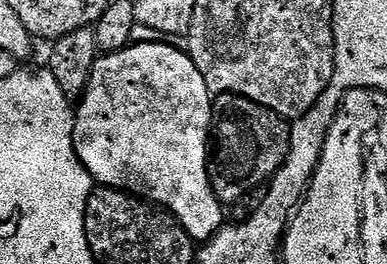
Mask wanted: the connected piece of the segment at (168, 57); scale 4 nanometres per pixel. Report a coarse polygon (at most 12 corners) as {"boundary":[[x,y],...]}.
{"boundary":[[168,41],[102,53],[75,106],[94,183],[225,226],[214,95]]}

